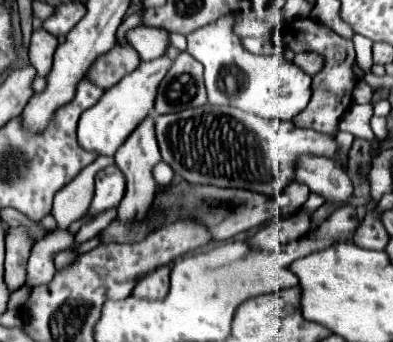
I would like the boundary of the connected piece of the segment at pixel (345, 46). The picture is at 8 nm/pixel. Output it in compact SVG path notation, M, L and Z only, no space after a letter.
M294 19L294 21L288 21L288 23L284 23L284 27L280 27L278 37L280 39L292 39L288 43L288 47L294 53L312 51L312 53L318 53L318 55L324 57L324 67L314 75L314 81L312 81L312 99L306 105L306 109L300 111L292 119L292 123L296 127L306 127L306 129L314 129L318 133L336 135L340 119L344 117L344 113L352 105L352 89L356 85L356 75L352 71L352 63L356 59L356 53L354 53L352 41L342 39L332 29L324 27L322 23L318 23L314 19Z

